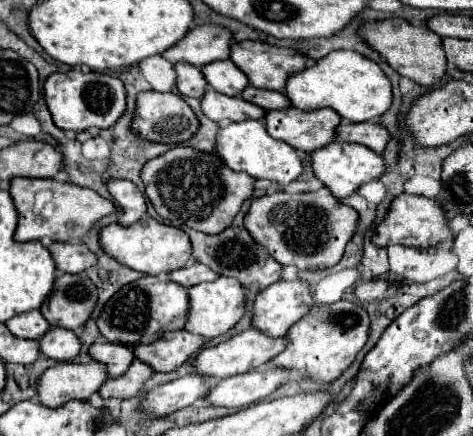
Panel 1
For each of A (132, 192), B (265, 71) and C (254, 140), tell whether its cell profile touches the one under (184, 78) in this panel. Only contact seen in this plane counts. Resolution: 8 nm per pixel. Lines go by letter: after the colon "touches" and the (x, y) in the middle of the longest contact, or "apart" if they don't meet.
A: apart
B: apart
C: apart

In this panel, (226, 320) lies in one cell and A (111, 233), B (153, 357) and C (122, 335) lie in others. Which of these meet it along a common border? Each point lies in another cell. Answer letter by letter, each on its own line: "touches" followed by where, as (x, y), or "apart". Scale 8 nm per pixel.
A: apart
B: touches (195, 333)
C: touches (189, 308)

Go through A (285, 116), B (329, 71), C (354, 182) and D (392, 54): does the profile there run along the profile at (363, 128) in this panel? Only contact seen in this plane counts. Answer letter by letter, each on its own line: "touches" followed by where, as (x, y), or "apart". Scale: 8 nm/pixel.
A: touches (337, 128)
B: touches (359, 121)
C: touches (360, 144)
D: apart

